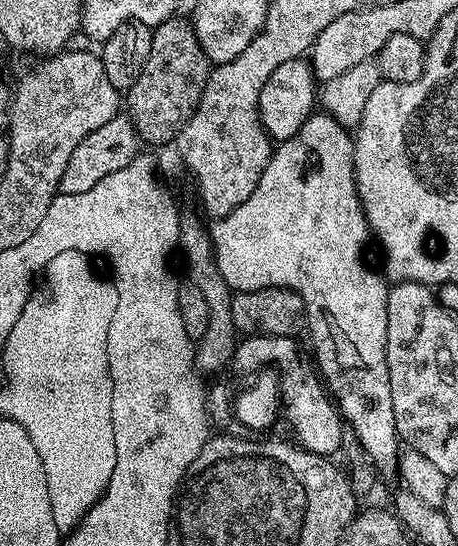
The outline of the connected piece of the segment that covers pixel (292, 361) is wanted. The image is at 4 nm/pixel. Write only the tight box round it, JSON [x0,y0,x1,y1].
[232,335,344,457]

